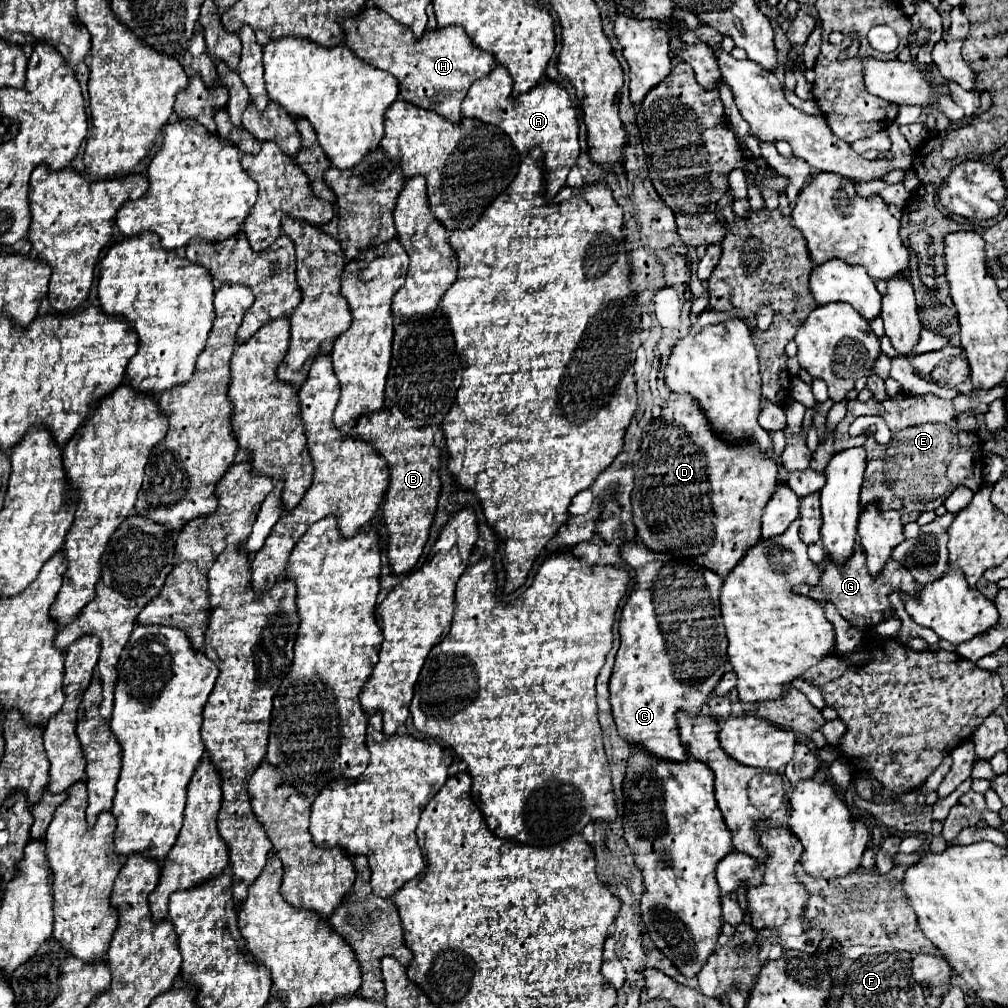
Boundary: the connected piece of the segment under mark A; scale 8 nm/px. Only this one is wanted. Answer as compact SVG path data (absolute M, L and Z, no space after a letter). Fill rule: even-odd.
M497 65L487 77L479 79L471 85L467 97L463 99L461 111L463 117L481 119L487 125L495 125L505 131L513 141L515 149L523 155L539 147L543 151L545 163L545 199L551 201L557 191L565 185L567 173L575 165L581 149L579 149L579 125L577 125L577 109L569 99L567 91L557 83L539 83L535 89L511 97L513 79L507 69Z

